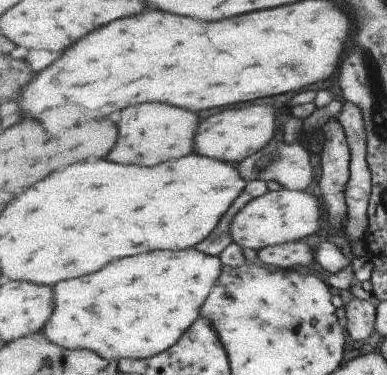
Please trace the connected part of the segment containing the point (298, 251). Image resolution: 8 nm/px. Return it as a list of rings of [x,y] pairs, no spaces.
[[[302,242],[284,243],[283,245],[274,245],[257,251],[259,261],[279,269],[291,271],[291,267],[297,265],[309,265],[317,261],[315,259],[315,249],[305,245]]]

